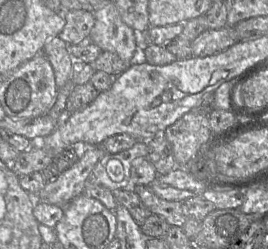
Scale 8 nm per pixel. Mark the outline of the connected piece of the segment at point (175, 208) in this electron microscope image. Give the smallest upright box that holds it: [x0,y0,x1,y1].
[132,186,187,227]

